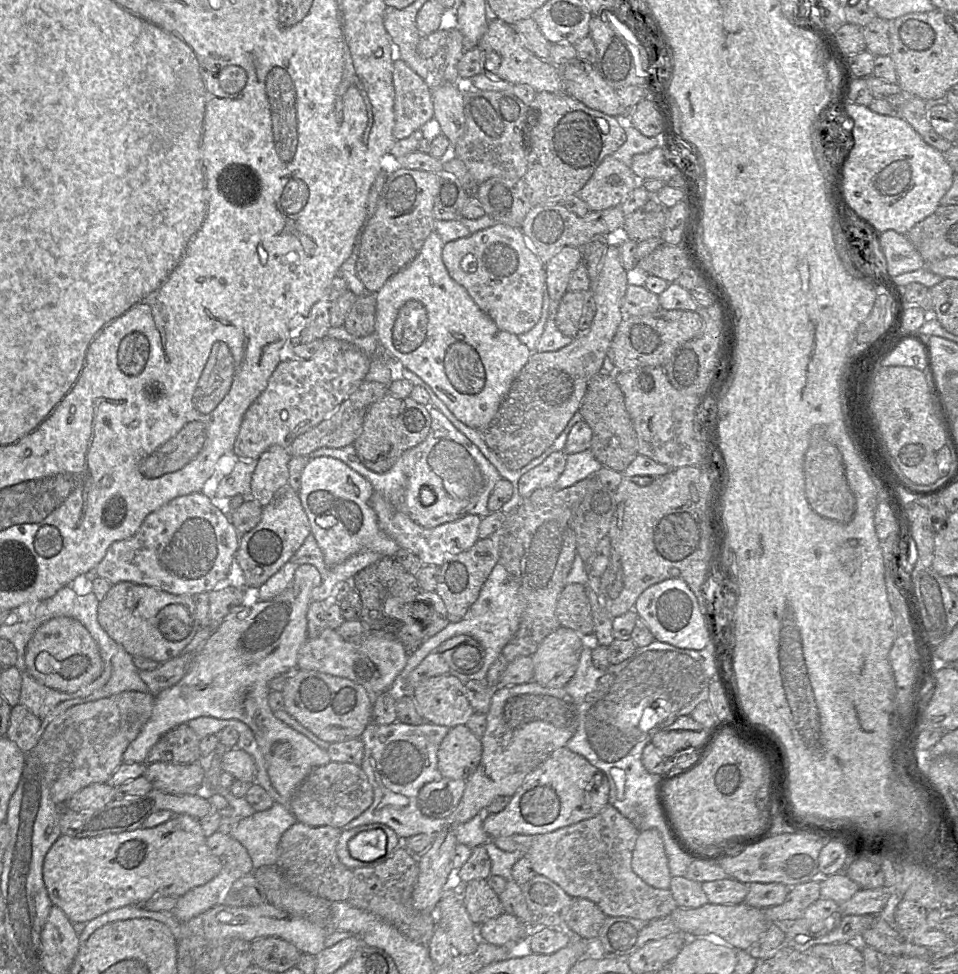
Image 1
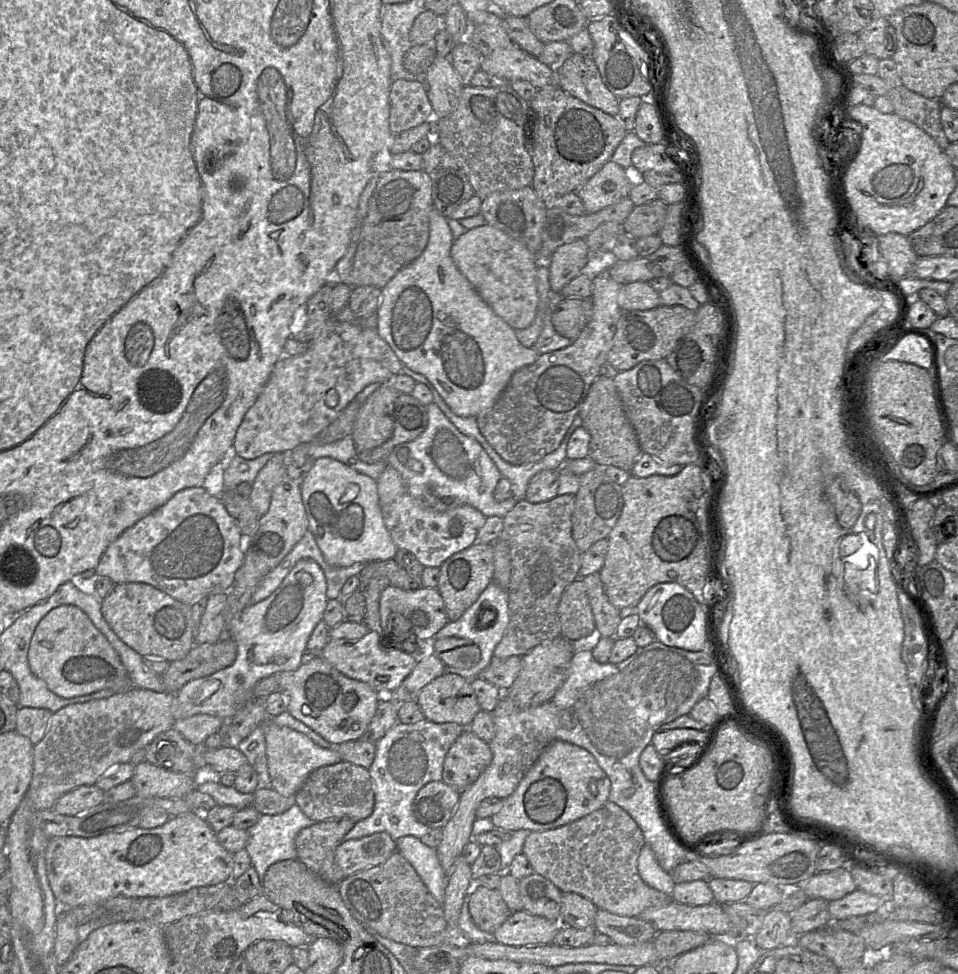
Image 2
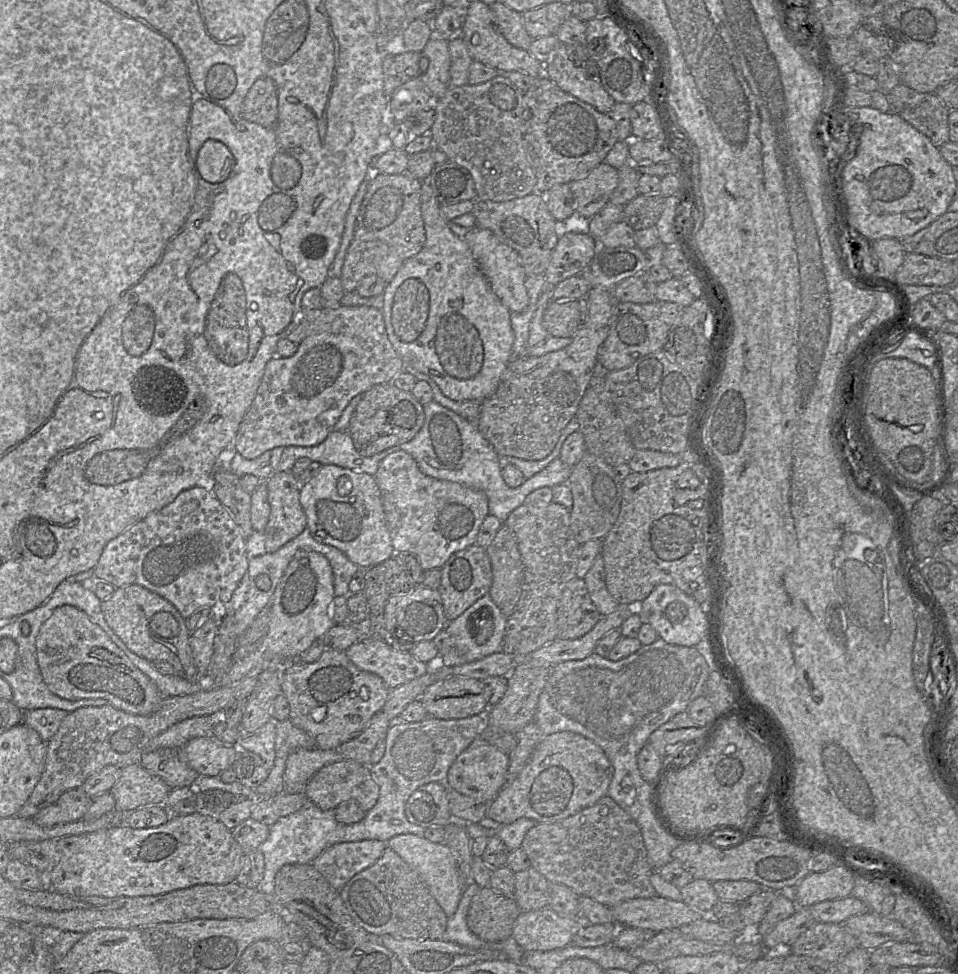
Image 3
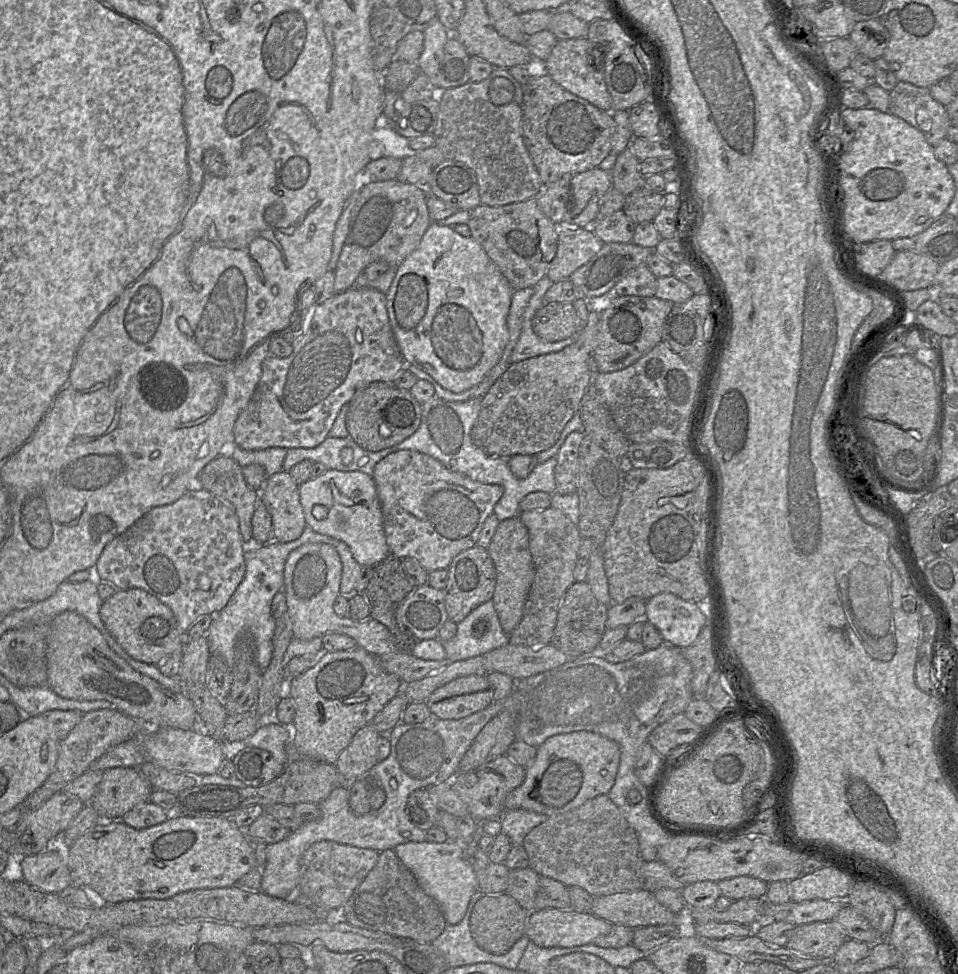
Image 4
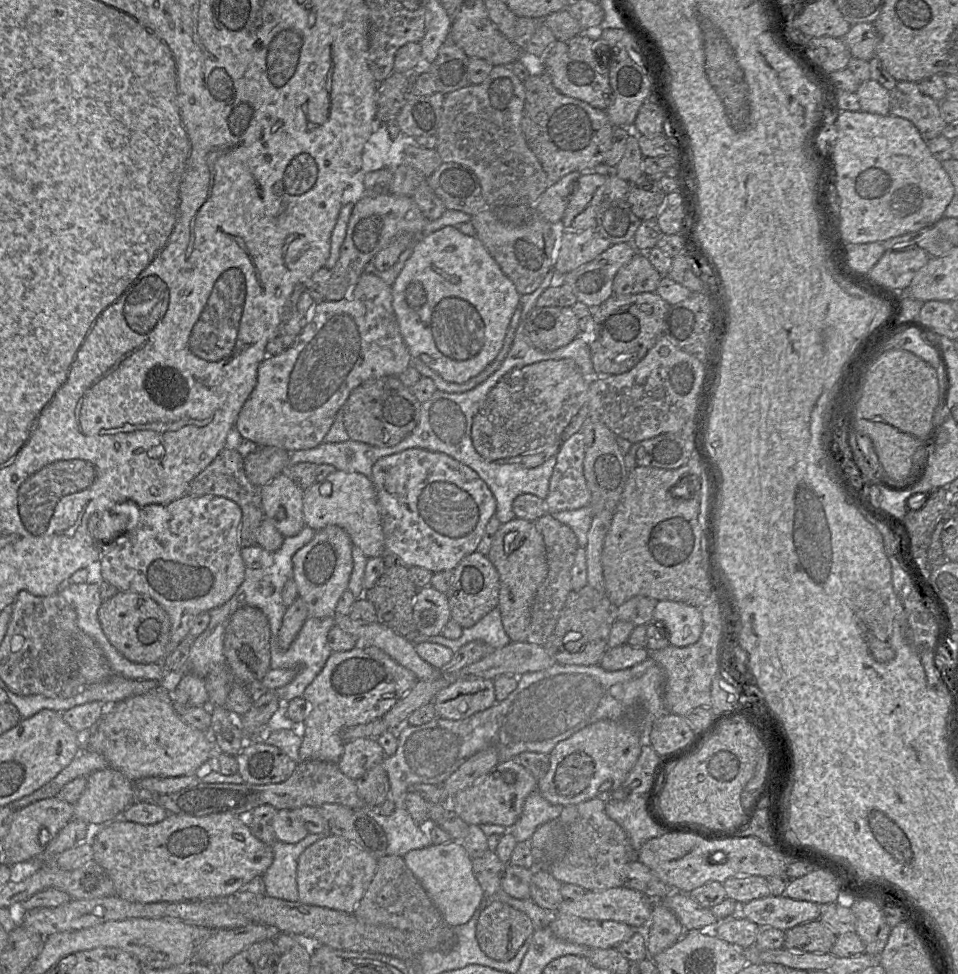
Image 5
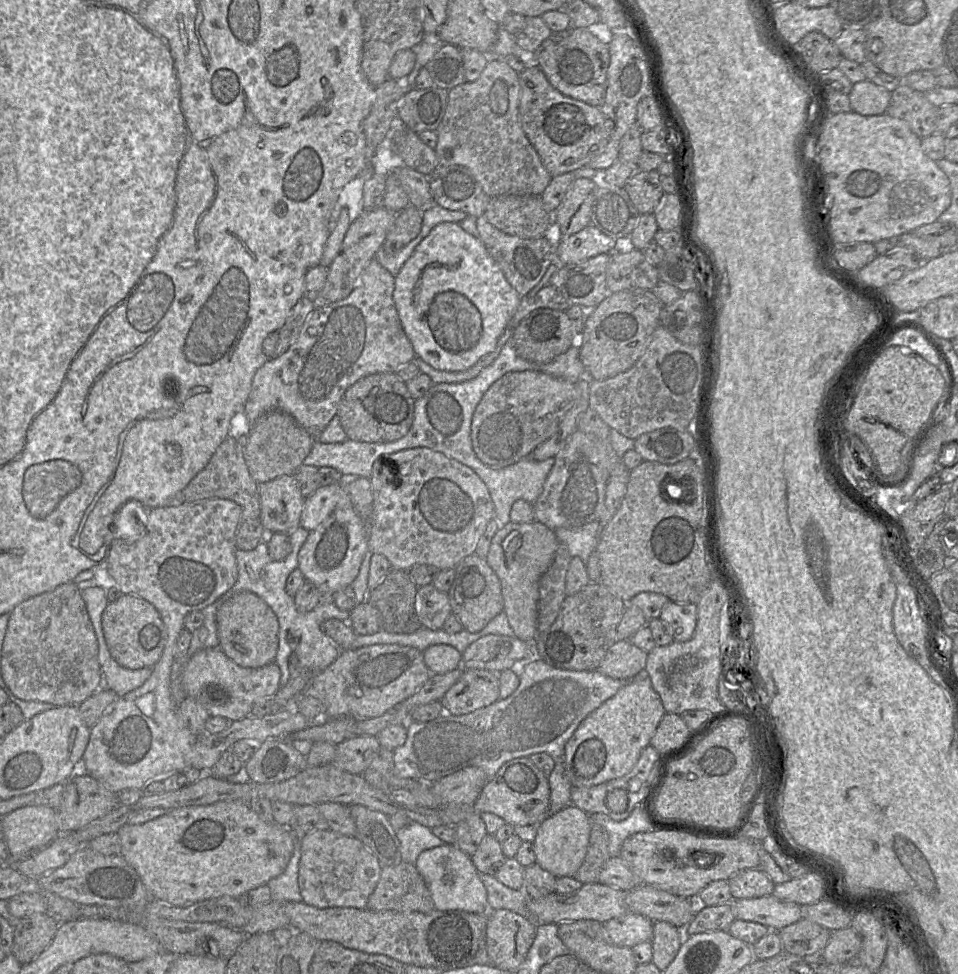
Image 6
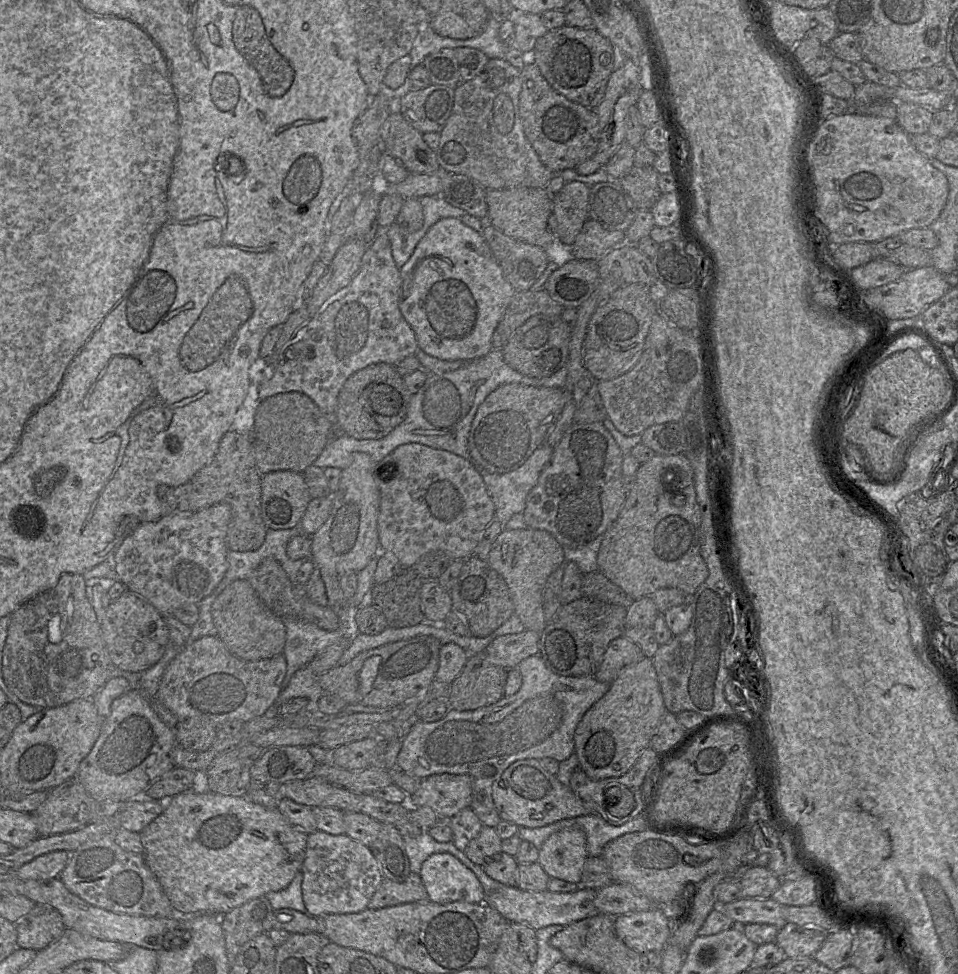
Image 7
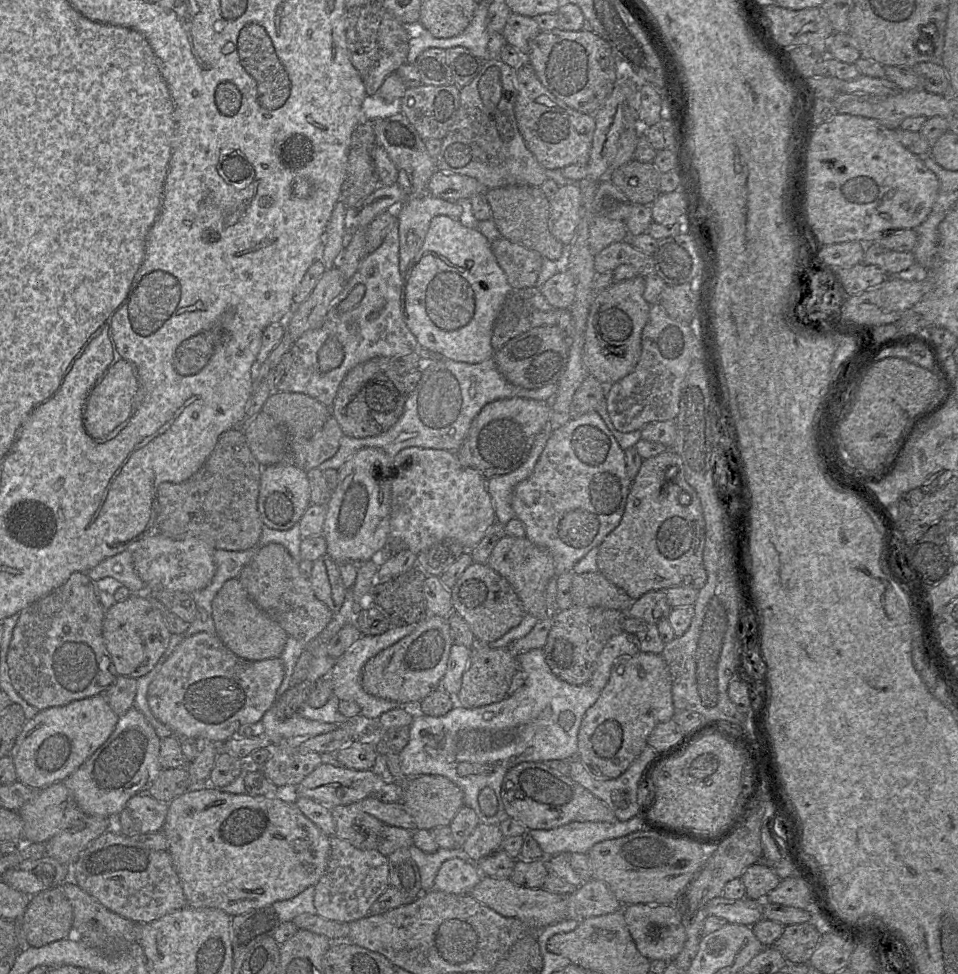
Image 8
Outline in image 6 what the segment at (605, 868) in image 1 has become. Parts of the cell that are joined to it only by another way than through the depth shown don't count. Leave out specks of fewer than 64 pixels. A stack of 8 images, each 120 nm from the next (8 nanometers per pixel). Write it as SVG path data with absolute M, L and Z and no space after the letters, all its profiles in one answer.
M592 823L587 853L574 878L582 884L600 883L600 873L610 858L606 831Z

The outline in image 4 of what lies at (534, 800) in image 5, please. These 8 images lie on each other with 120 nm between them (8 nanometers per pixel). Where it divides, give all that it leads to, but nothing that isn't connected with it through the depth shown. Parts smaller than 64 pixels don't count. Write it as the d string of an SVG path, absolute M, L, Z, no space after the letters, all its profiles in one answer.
M526 809L504 811L500 816L501 833L506 834L512 846L523 845L526 835L536 826L548 820L549 816Z

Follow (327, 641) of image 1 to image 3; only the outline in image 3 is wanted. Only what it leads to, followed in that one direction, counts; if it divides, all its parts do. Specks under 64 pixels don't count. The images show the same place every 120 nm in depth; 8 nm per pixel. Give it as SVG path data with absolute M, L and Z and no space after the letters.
M377 636L362 637L345 653L358 668L381 677L390 689L429 672L427 663L419 661L411 652L395 649Z

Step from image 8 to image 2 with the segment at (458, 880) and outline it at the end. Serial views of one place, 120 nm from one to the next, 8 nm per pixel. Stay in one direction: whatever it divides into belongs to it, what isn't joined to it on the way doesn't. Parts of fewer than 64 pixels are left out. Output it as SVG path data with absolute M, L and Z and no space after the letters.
M404 836L396 840L397 851L413 866L432 896L443 903L447 874L437 857L436 848L426 846L420 839Z

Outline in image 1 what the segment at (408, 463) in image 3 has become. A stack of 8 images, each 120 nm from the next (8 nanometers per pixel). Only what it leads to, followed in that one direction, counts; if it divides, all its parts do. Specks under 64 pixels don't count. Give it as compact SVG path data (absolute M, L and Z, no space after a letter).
M374 492L371 497L371 506L377 514L379 527L401 548L415 554L423 565L441 567L455 555L470 549L479 539L478 531L482 518L478 515L465 515L433 528L425 528L412 520L406 513L397 510L381 493Z

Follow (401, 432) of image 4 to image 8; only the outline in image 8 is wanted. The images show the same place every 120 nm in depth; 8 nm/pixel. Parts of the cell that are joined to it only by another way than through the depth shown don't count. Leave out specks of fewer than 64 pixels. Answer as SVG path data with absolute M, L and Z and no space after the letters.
M374 357L351 368L343 378L331 408L343 434L354 438L378 436L388 431L402 416L407 399L394 358Z

